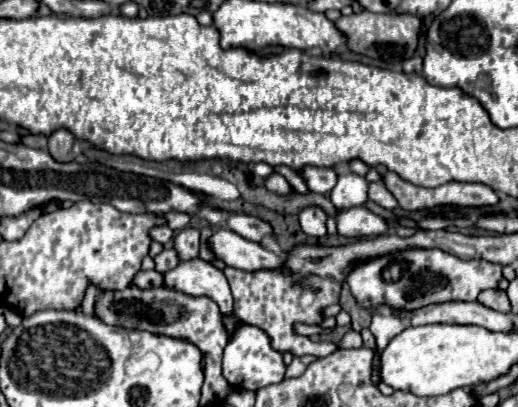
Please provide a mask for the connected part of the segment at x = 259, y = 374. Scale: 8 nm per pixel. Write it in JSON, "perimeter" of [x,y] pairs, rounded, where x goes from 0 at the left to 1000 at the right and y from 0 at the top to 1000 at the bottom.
{"perimeter":[[[456,791],[444,840],[432,857],[432,929],[456,948],[456,953],[471,953],[471,958],[502,958],[510,948],[533,943],[548,934],[552,919],[552,894],[548,894],[548,875],[544,865],[525,855],[525,830],[498,801],[483,801],[471,791]]]}

